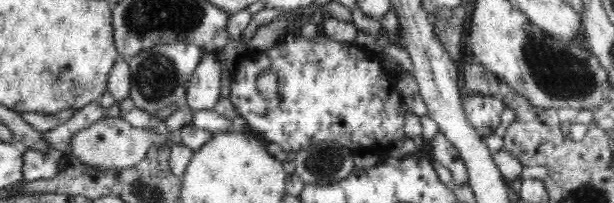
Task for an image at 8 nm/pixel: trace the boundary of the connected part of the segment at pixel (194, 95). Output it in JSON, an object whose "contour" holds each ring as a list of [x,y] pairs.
{"contour":[[[207,48],[205,57],[192,71],[187,81],[187,104],[193,109],[208,110],[220,99],[220,73],[222,64],[218,62],[214,49]]]}

